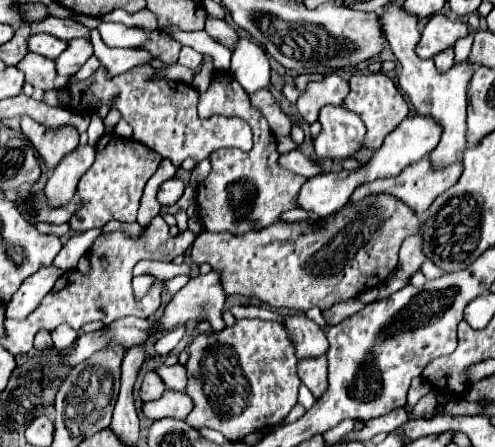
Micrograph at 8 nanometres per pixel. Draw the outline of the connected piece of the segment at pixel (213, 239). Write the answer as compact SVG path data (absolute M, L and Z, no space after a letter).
M379 194L357 202L357 206L349 204L341 208L337 214L329 216L325 224L321 224L321 230L313 226L313 220L307 220L293 224L277 222L275 226L243 236L235 236L229 232L201 232L191 248L191 260L197 266L209 264L211 270L221 276L221 286L227 294L253 296L271 304L273 308L295 308L307 312L309 308L317 306L321 312L327 312L339 302L357 298L365 288L375 288L385 282L385 278L397 266L401 242L409 238L409 234L417 234L419 228L421 220L413 214L411 208L407 208L401 200L393 196Z

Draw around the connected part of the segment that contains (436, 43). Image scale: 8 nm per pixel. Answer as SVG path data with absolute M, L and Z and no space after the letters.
M435 14L427 22L415 52L421 58L433 58L435 54L451 48L459 38L465 36L467 36L467 24L463 20L453 20L443 14Z

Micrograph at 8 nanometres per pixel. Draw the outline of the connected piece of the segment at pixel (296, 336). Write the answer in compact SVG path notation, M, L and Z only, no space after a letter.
M305 314L285 316L283 326L285 326L289 338L293 338L297 358L317 358L327 352L329 342L325 338L325 332L313 320L309 320Z

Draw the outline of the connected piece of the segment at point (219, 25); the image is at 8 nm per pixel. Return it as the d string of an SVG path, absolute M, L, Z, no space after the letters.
M211 14L207 16L205 32L207 32L211 38L215 38L215 40L223 42L223 44L225 44L225 46L229 46L229 48L233 48L233 40L237 40L235 30L233 30L225 20L215 18L215 16L211 16Z

